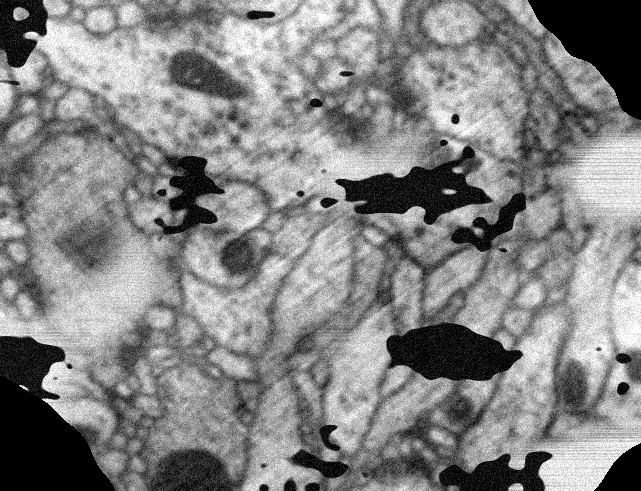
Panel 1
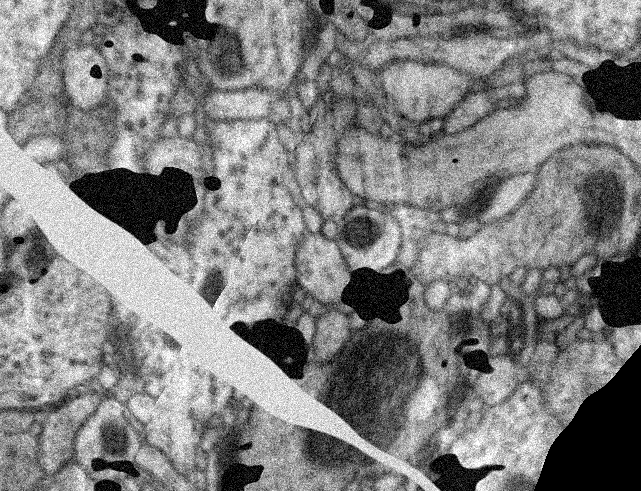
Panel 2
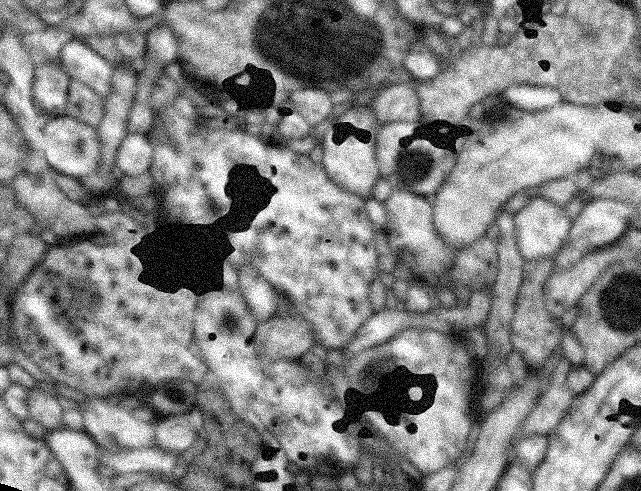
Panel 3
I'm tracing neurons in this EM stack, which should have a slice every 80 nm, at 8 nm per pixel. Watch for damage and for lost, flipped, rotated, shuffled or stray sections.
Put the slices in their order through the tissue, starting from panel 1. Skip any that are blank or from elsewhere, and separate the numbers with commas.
1, 2, 3

